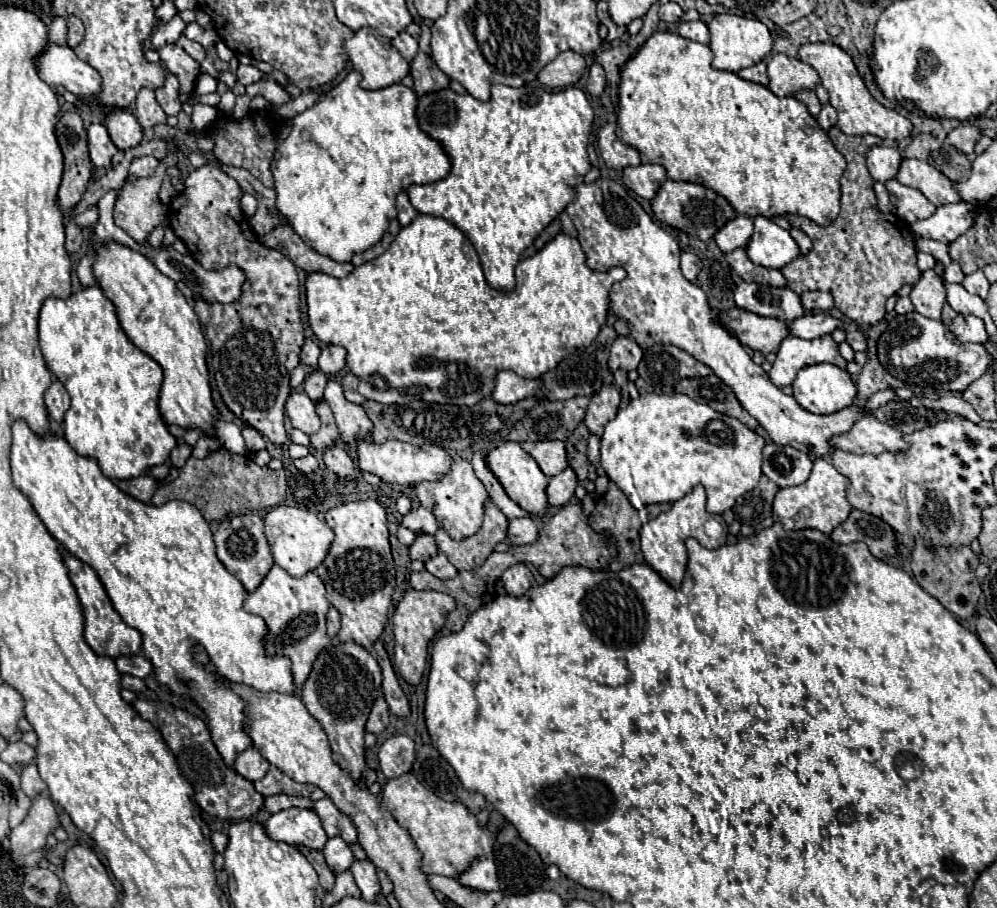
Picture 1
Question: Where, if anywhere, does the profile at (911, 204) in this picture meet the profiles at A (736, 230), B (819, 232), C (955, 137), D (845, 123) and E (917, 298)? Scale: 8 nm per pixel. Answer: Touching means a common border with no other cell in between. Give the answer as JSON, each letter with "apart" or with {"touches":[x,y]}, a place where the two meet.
{"A":"apart","B":{"touches":[903,219]},"C":"apart","D":"apart","E":"apart"}

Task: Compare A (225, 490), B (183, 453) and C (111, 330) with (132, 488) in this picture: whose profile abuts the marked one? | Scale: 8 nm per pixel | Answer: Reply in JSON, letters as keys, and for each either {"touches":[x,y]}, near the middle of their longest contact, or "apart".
{"A":{"touches":[151,495]},"B":"apart","C":{"touches":[131,477]}}

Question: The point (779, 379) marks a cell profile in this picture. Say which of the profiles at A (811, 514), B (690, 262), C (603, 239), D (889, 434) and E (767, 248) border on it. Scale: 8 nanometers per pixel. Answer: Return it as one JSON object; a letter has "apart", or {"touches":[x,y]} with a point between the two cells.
{"A":"apart","B":"apart","C":{"touches":[772,382]},"D":"apart","E":"apart"}

